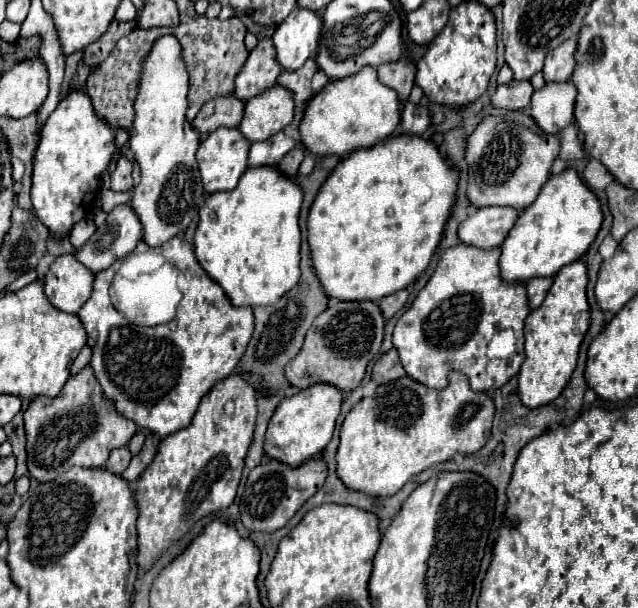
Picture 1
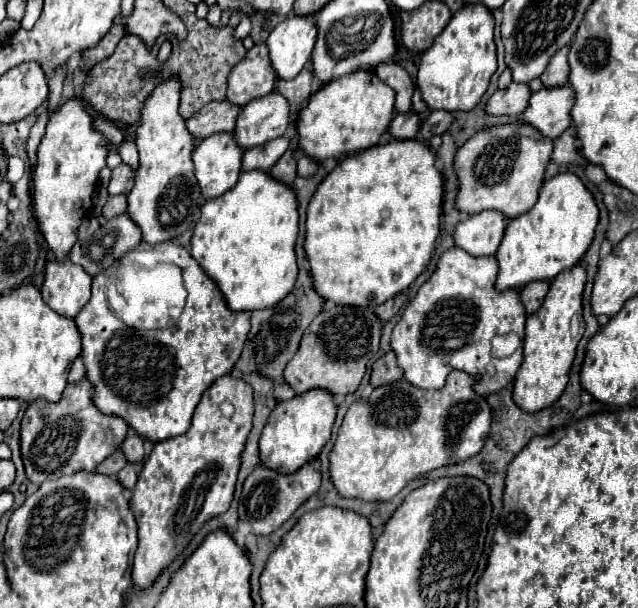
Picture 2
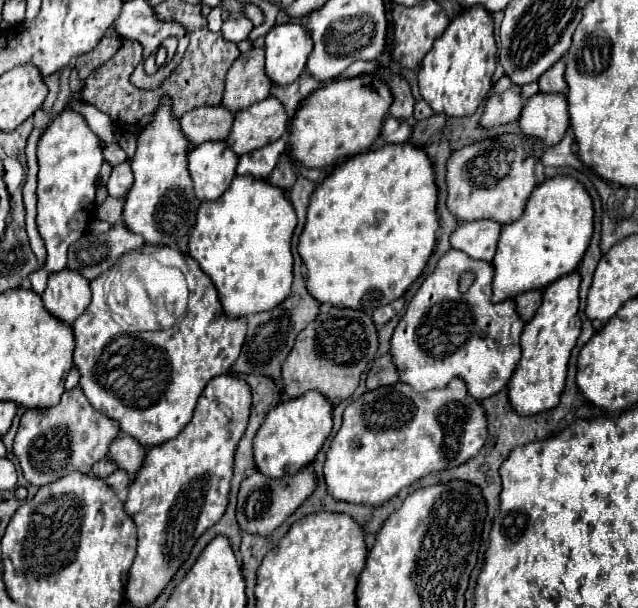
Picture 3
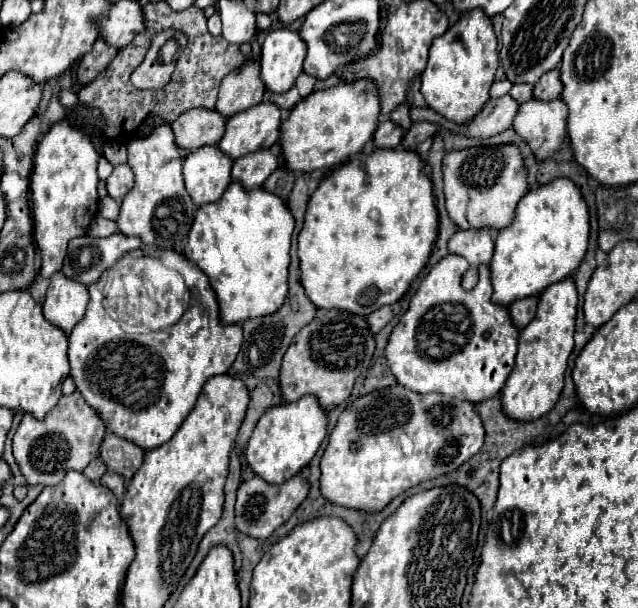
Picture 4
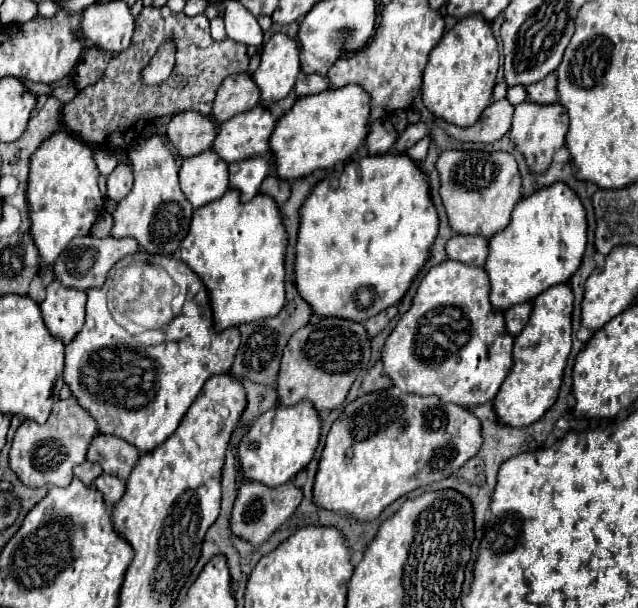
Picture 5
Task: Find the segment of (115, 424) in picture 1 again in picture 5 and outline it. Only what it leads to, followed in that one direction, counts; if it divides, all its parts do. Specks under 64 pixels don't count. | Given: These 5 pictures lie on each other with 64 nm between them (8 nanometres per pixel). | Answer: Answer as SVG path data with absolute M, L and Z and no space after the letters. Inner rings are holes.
M70 396L66 400L58 400L46 424L36 424L32 420L24 420L20 424L10 448L10 468L26 486L32 488L66 486L72 480L74 466L86 462L88 442L92 442L94 436L98 436L96 420L76 404L76 398Z

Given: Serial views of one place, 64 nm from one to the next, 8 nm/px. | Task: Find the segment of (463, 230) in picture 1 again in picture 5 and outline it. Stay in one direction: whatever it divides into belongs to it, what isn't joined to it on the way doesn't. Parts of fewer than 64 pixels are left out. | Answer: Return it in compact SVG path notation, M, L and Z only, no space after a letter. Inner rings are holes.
M454 234L446 244L446 254L452 260L460 260L474 266L484 266L488 260L488 238L486 236L460 236Z

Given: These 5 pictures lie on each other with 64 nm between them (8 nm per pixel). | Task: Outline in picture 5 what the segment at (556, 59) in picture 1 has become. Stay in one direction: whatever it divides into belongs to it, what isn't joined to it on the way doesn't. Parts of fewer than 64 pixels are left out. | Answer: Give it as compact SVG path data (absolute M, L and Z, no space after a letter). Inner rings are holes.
M548 74L542 82L530 84L526 88L528 92L528 100L536 102L536 104L552 104L558 100L558 92L556 92L556 74Z

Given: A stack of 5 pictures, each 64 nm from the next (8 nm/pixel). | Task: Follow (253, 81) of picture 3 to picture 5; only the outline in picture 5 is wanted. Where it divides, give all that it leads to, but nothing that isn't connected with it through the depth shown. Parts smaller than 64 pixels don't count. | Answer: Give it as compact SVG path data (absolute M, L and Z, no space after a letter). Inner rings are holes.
M242 72L236 76L228 76L228 80L222 82L214 100L212 116L218 122L226 122L228 118L242 114L258 104L260 92L256 92L256 84L252 84L252 74Z

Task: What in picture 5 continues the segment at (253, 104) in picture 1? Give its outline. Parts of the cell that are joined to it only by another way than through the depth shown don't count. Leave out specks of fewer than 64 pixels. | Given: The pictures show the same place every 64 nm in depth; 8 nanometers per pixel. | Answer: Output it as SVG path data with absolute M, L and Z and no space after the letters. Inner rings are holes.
M256 106L244 114L236 114L220 124L212 150L226 162L246 160L250 156L266 156L270 152L270 136L276 122L278 116L266 106Z

